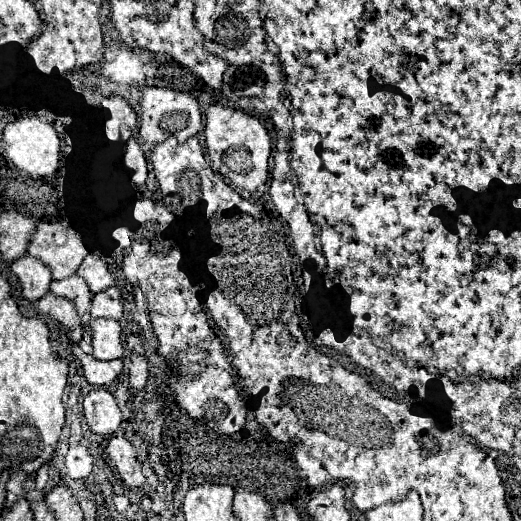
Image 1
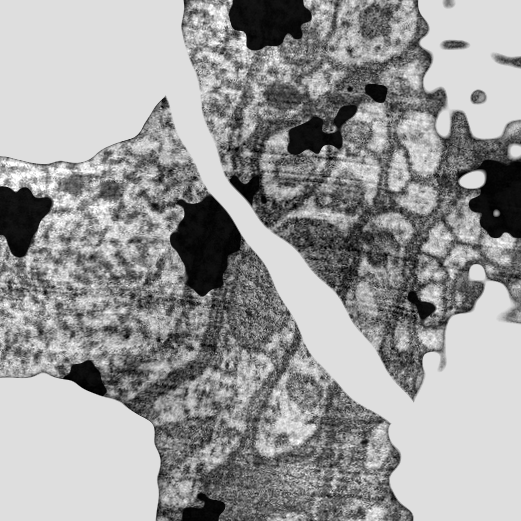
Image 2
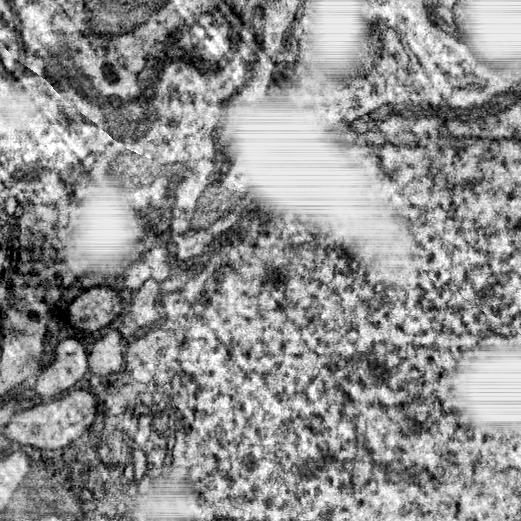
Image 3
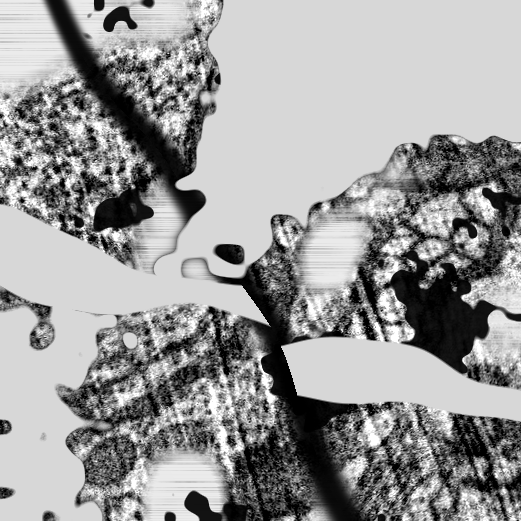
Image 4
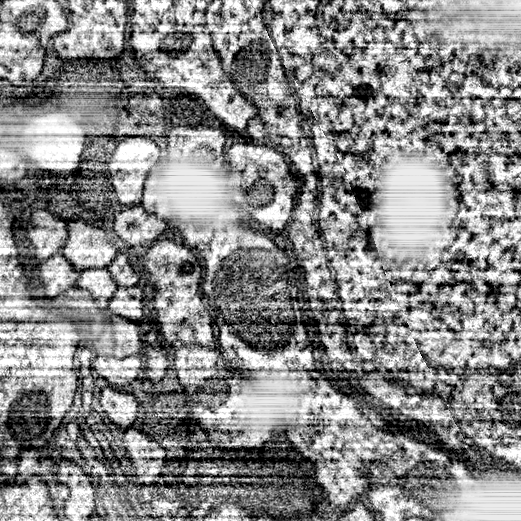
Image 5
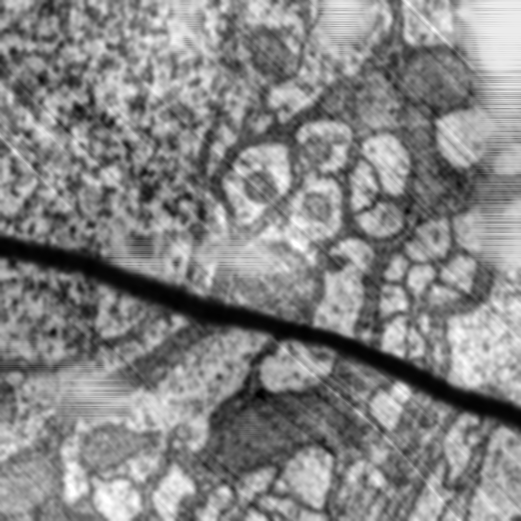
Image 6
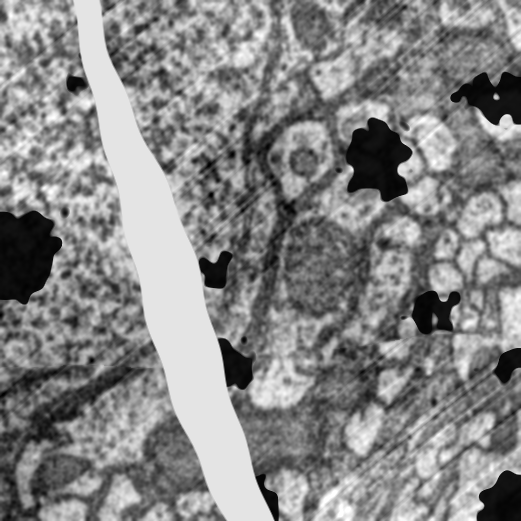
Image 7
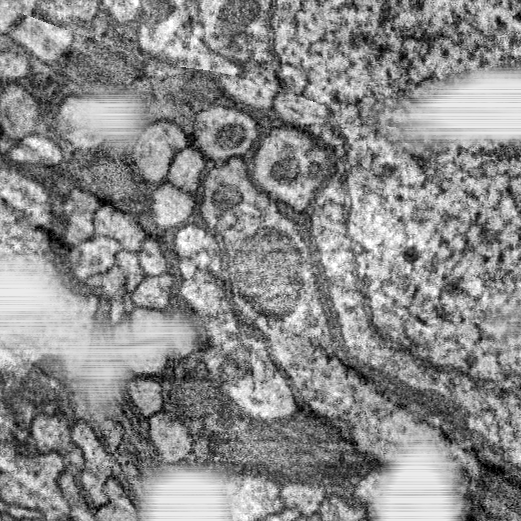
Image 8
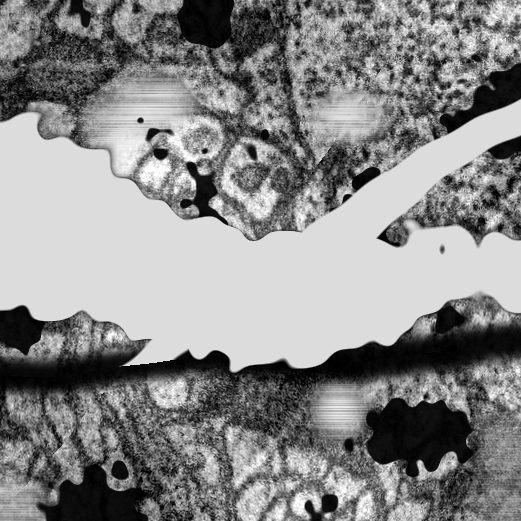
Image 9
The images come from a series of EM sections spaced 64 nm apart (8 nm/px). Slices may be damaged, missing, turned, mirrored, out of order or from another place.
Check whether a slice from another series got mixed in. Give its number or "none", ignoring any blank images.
3

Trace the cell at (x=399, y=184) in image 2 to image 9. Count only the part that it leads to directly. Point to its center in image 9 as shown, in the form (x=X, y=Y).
(x=154, y=172)

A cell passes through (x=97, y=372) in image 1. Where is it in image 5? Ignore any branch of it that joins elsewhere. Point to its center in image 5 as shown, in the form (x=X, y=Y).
(x=120, y=373)

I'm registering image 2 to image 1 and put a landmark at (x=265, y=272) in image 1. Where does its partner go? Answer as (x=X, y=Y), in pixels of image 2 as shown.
(x=247, y=298)

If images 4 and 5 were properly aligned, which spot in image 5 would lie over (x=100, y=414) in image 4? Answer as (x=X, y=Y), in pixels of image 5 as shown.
(x=444, y=434)

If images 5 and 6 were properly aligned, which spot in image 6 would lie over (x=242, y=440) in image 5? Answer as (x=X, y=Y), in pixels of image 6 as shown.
(x=296, y=392)

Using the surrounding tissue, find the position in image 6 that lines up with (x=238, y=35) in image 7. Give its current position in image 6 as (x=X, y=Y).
(x=189, y=57)

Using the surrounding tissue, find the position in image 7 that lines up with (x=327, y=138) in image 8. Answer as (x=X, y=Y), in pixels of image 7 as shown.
(x=260, y=126)

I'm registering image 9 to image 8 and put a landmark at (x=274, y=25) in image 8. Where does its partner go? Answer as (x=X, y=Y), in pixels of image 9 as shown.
(x=281, y=49)

